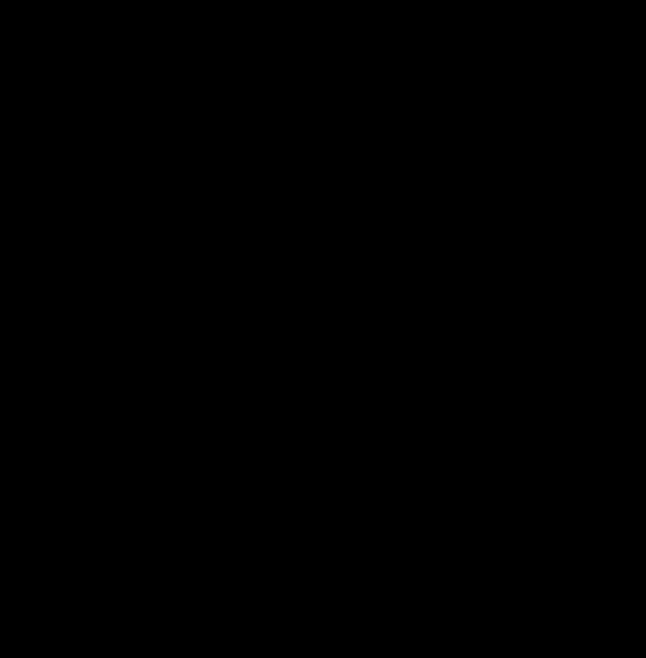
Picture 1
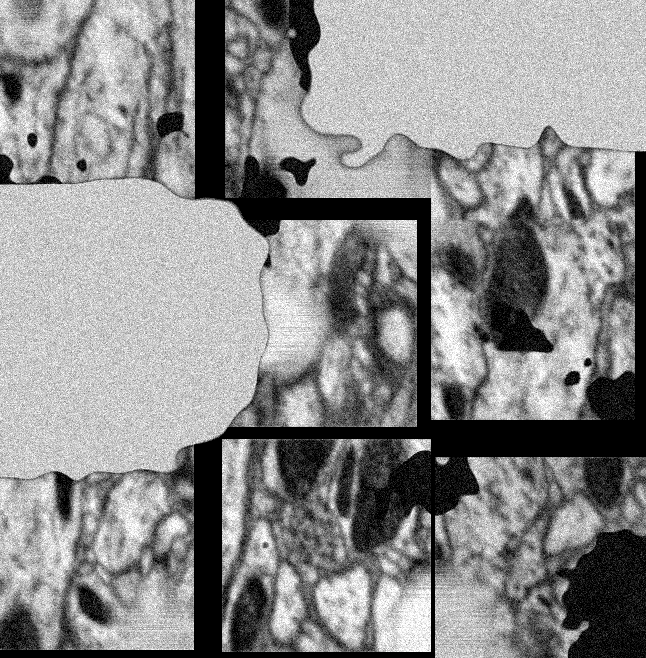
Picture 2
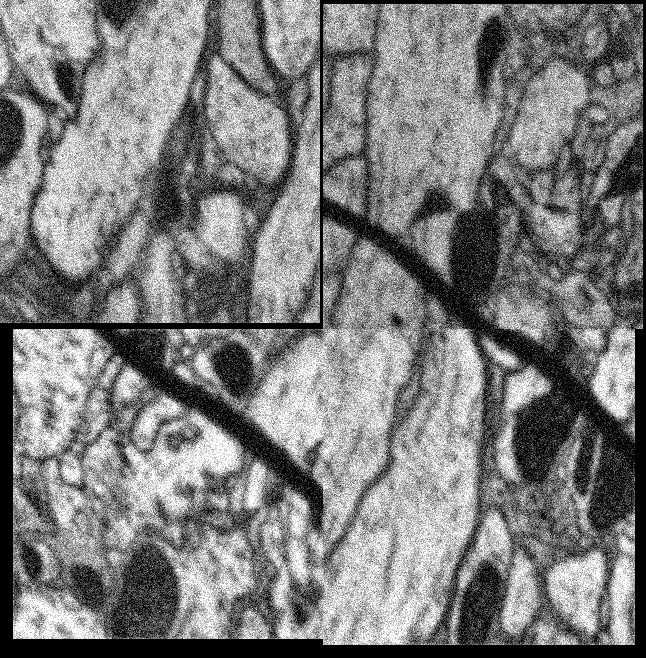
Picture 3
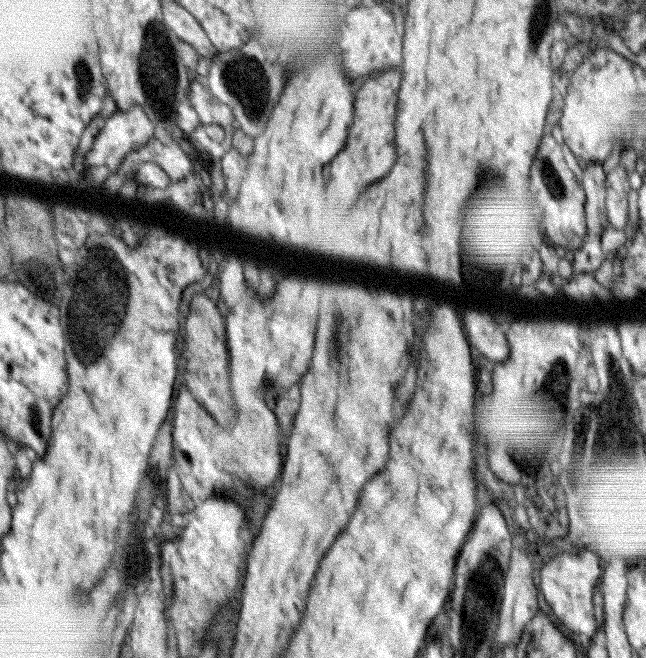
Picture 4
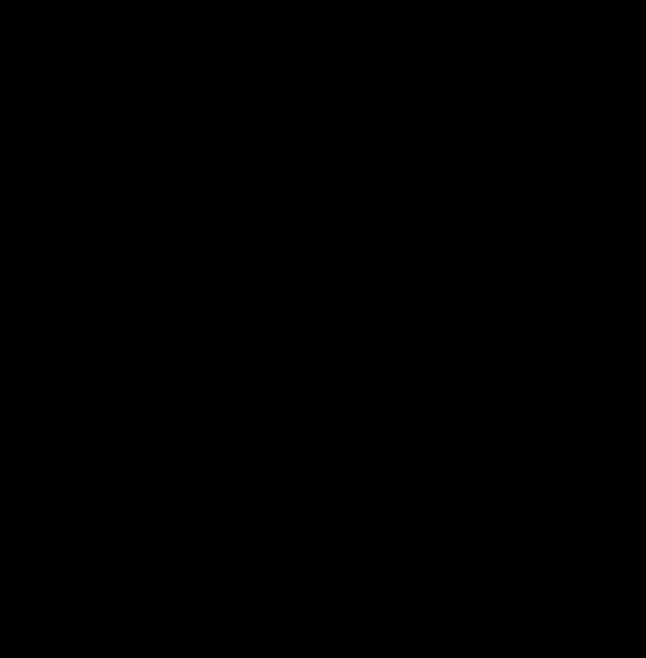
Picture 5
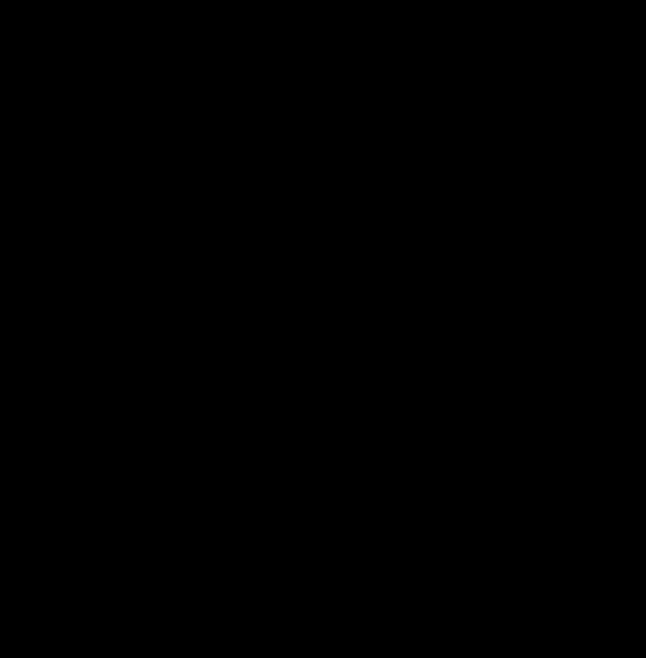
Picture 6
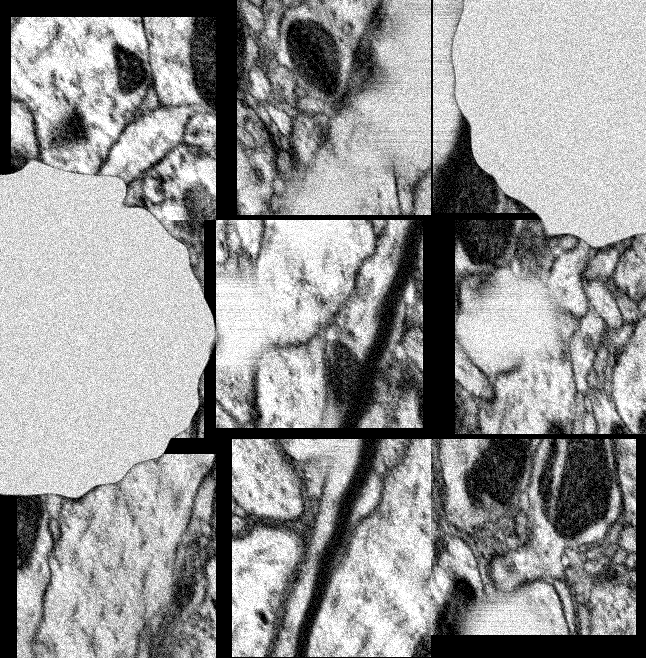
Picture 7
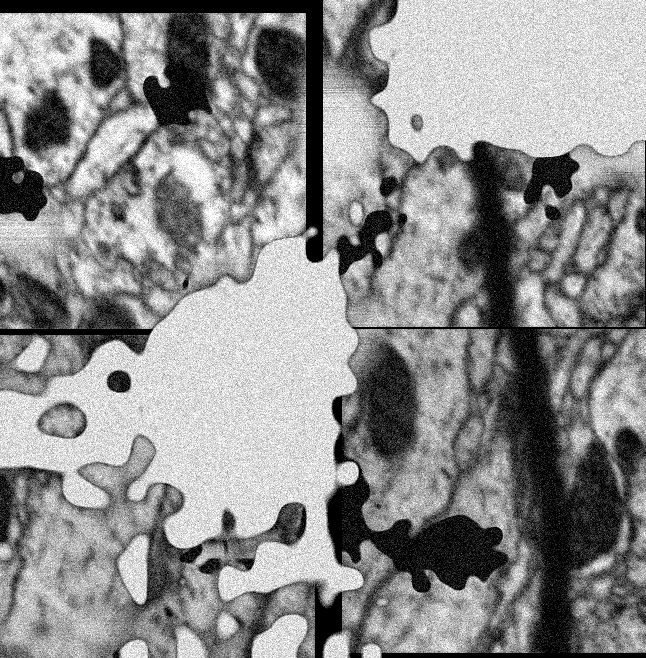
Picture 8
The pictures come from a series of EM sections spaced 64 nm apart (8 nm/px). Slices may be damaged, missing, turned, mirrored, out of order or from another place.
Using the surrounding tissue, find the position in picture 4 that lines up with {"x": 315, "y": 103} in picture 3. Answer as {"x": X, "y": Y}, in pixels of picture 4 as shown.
{"x": 304, "y": 409}

